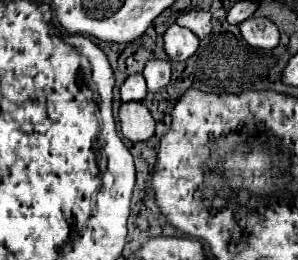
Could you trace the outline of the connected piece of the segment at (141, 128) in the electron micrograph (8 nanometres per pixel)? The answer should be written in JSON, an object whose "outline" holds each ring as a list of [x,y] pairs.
{"outline":[[[128,101],[120,105],[120,127],[130,141],[144,141],[154,135],[154,119],[140,101]]]}

